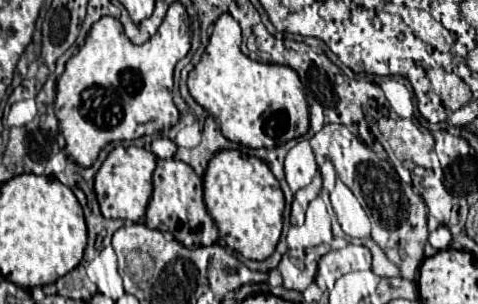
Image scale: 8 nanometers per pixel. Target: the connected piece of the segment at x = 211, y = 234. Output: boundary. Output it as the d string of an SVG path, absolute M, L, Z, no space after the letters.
M158 160L154 176L152 176L152 196L146 208L144 224L150 228L156 228L160 232L172 232L172 236L182 242L186 248L192 246L210 246L218 240L218 228L210 214L206 212L204 200L202 200L202 178L196 176L196 172L182 160Z

